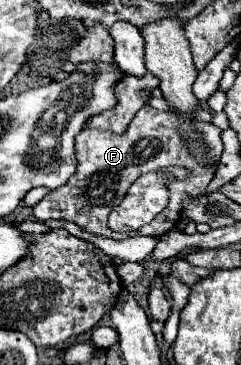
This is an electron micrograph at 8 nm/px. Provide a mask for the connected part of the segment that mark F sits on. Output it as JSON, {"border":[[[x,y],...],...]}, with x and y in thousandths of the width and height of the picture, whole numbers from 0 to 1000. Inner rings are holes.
{"border":[[[589,290],[564,307],[548,340],[531,345],[531,362],[506,373],[456,367],[432,356],[365,356],[365,351],[340,356],[315,373],[315,433],[332,433],[332,449],[307,482],[266,510],[216,521],[191,542],[174,542],[141,564],[141,592],[158,608],[191,608],[207,597],[257,597],[324,619],[349,619],[349,630],[382,641],[448,647],[473,658],[506,658],[506,652],[539,652],[573,641],[598,641],[598,647],[689,641],[747,603],[755,542],[855,526],[871,493],[888,488],[871,466],[822,466],[822,455],[805,455],[805,444],[772,433],[772,411],[755,411],[755,378],[739,378],[739,356],[722,356],[722,323],[705,323],[705,307],[656,307],[622,290]],[[697,455],[755,455],[788,466],[788,488],[763,493],[763,510],[730,499],[722,537],[705,537],[705,559],[689,564],[689,575],[672,575],[631,603],[631,614],[606,619],[606,636],[523,636],[523,641],[465,636],[448,625],[448,586],[515,542],[539,504],[589,477],[697,460]]]}

